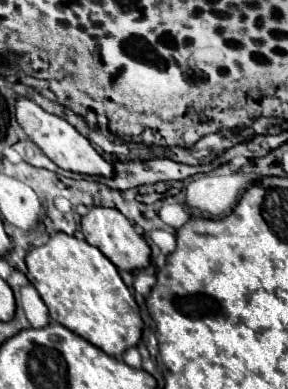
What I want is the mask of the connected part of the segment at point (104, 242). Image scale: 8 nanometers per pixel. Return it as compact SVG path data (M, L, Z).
M90 207L90 211L82 217L80 229L84 233L84 239L90 245L96 245L118 269L122 271L136 271L144 269L150 263L150 247L142 235L134 231L134 225L112 207Z

